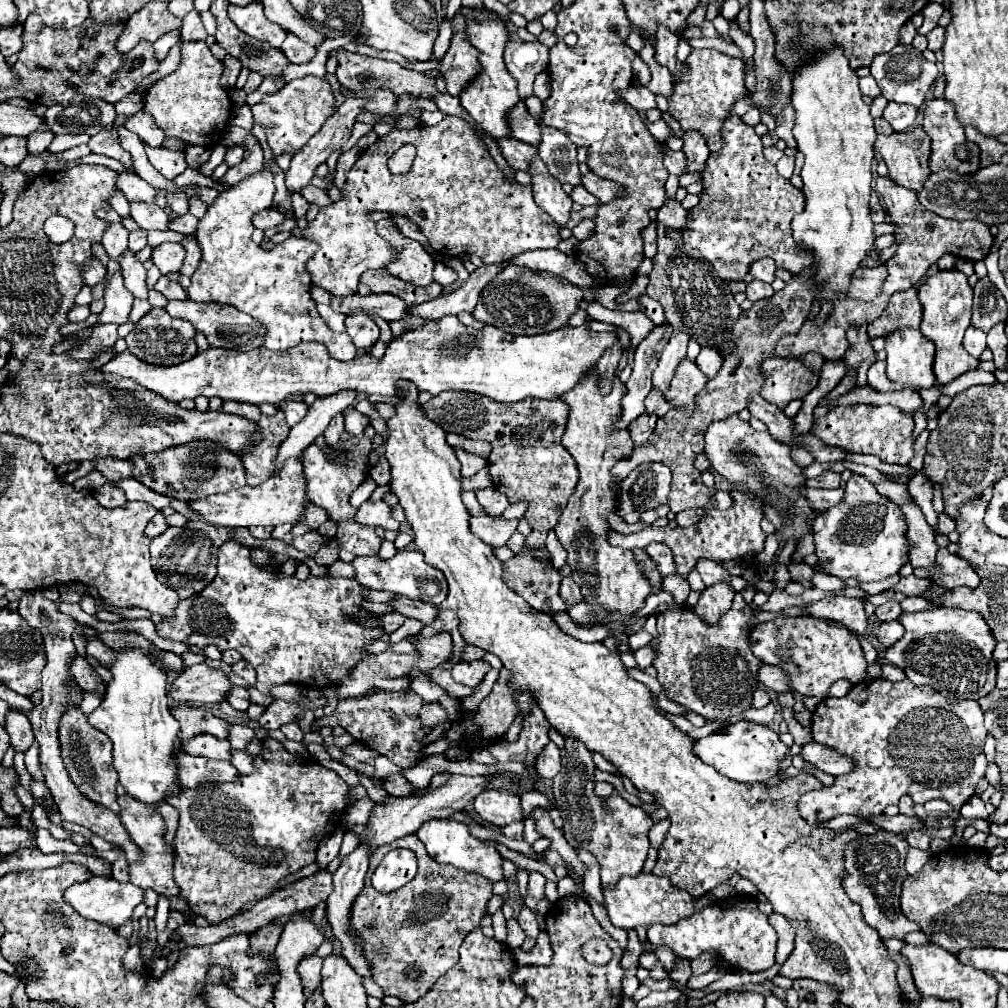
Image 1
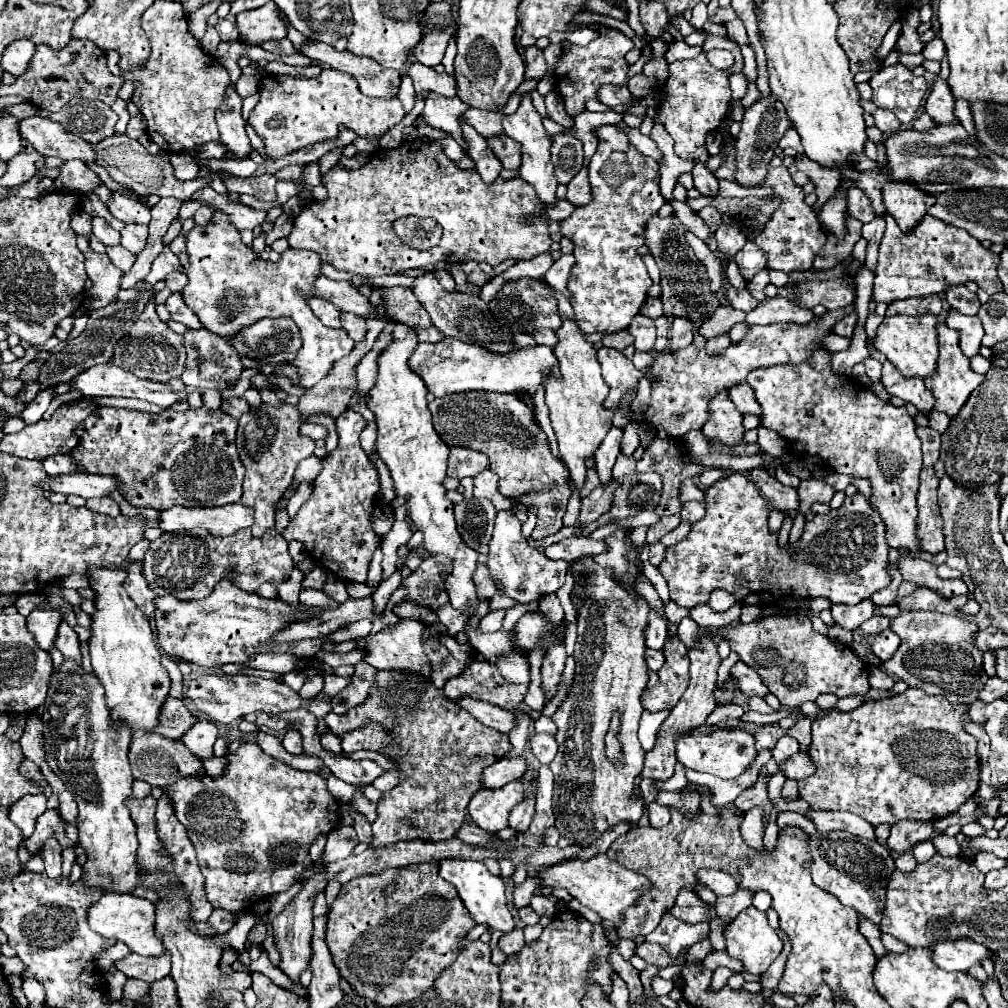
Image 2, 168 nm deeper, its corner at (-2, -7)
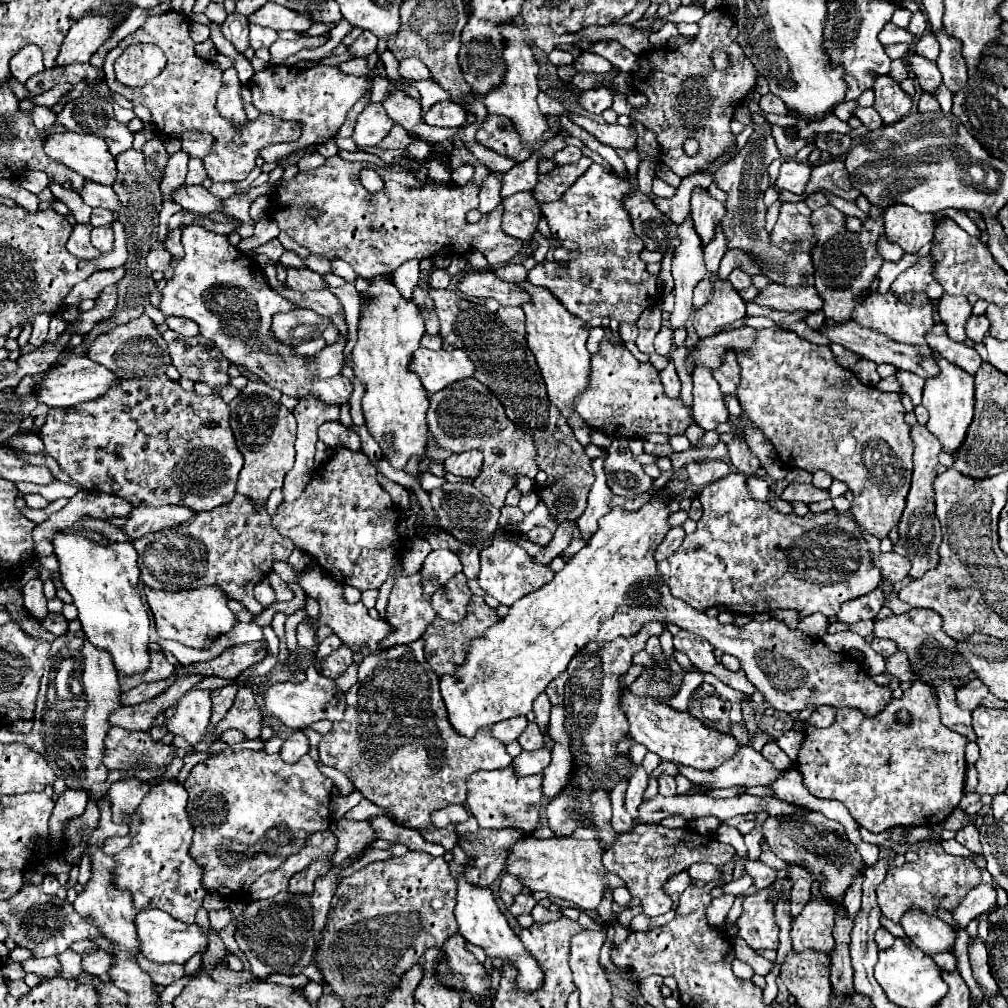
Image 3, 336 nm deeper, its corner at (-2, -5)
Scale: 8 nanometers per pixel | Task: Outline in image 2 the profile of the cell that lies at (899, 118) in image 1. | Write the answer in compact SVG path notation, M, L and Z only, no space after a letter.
M884 108L874 110L872 116L874 116L874 122L876 122L876 128L882 130L884 134L892 134L892 132L896 132L900 128L900 124L896 122L896 116L892 112L884 110Z

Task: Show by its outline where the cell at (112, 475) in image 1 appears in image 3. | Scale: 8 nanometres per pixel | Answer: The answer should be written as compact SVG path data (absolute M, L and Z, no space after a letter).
M16 434L10 440L6 440L4 444L16 448L16 450L24 450L28 454L40 454L44 452L44 442L40 440L38 434Z

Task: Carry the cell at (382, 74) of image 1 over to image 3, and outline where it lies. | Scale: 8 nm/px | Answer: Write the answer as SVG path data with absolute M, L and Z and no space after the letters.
M490 170L488 172L488 180L484 180L484 184L480 186L480 206L478 206L478 210L482 214L492 212L500 204L500 200L502 200L500 186L502 184L496 180L496 172Z

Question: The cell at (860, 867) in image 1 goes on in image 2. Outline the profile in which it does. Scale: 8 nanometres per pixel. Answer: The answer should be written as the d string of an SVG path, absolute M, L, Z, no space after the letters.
M814 832L808 836L808 848L812 862L808 864L812 882L834 894L844 906L852 906L862 916L870 918L872 922L880 924L882 910L884 910L884 894L888 876L894 872L894 854L888 846L880 844L878 840L864 840L844 832Z

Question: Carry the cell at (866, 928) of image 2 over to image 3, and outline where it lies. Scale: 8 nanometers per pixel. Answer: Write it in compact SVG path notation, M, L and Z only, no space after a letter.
M858 878L858 880L852 884L852 888L848 888L848 892L846 892L846 896L844 896L844 902L842 902L842 904L846 906L848 916L852 916L852 920L856 920L856 916L858 916L858 912L860 912L862 880L864 880L864 878Z

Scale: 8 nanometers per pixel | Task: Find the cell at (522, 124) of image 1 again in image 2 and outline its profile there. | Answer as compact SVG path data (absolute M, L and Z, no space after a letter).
M470 108L458 120L472 126L480 136L488 138L488 134L502 134L502 126L500 126L502 118L504 118L504 114L500 114L500 112Z

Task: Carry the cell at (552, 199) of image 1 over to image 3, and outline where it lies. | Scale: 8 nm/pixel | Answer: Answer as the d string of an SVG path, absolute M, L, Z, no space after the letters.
M512 24L504 28L504 60L506 60L506 76L504 82L492 90L488 96L484 96L484 104L488 108L488 112L498 114L498 116L506 116L508 120L512 120L512 126L516 128L516 132L520 134L520 138L524 140L524 144L532 144L536 146L536 150L532 154L540 154L540 146L544 146L542 134L548 132L548 120L546 116L540 112L536 96L540 92L538 88L538 64L534 60L534 54L524 38L524 34Z

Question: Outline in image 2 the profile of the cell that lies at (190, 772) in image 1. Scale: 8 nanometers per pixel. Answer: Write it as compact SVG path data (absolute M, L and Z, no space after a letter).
M134 730L132 742L128 748L128 760L132 766L134 780L144 780L150 786L160 786L160 788L166 788L166 784L176 782L176 778L204 774L202 762L180 740L160 738L160 734L150 734L144 730Z

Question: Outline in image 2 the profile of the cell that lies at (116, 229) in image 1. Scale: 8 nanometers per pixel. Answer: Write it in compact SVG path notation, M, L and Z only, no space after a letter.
M92 218L92 232L104 246L120 244L120 234L104 218Z

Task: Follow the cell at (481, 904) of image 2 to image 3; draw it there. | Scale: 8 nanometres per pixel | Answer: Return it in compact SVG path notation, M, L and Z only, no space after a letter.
M464 872L456 874L454 878L456 878L456 884L458 884L454 914L456 914L456 922L458 922L458 932L464 936L464 940L472 942L476 946L482 946L484 952L488 956L492 956L492 958L510 960L518 968L518 986L522 990L538 988L542 984L542 980L544 980L542 970L540 970L538 962L524 950L524 944L520 942L520 938L510 928L506 916L500 912L492 888L476 888L476 884L468 882Z

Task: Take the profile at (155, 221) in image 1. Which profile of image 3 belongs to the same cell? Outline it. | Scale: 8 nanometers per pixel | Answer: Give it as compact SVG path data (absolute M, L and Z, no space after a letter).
M86 182L80 196L92 208L106 208L110 212L120 212L120 198L116 196L116 192L110 186L102 186L102 184L96 184L96 182Z

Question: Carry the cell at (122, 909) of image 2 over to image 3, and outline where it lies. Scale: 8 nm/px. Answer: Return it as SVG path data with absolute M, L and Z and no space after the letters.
M144 908L136 914L136 932L140 940L140 952L152 962L178 962L184 964L196 952L204 952L208 938L202 934L198 924L184 924L160 908Z

